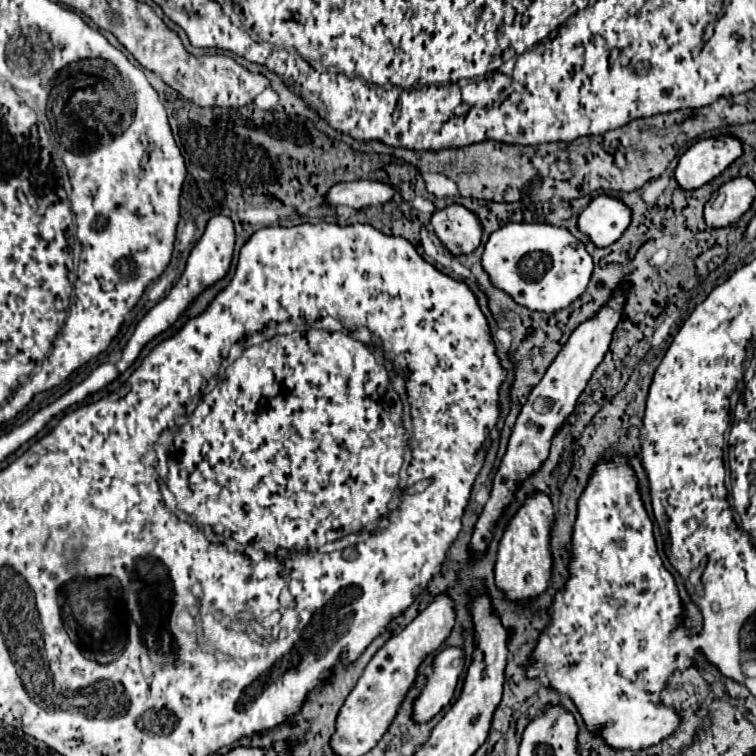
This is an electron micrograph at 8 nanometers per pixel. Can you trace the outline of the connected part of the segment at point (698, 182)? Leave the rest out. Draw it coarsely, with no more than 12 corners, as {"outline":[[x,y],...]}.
{"outline":[[733,134],[703,138],[679,158],[675,178],[695,190],[743,154]]}

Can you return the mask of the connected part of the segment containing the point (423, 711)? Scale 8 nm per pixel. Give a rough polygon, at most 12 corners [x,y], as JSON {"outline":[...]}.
{"outline":[[443,648],[433,660],[415,722],[427,722],[455,696],[463,648]]}

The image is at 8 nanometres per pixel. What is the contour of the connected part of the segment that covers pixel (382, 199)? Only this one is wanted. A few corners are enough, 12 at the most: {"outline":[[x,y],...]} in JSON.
{"outline":[[379,180],[335,184],[335,206],[371,208],[391,202],[399,190]]}

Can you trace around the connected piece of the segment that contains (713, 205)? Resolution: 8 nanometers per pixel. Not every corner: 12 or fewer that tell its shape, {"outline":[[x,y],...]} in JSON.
{"outline":[[747,176],[719,186],[705,204],[711,228],[735,224],[755,198]]}

